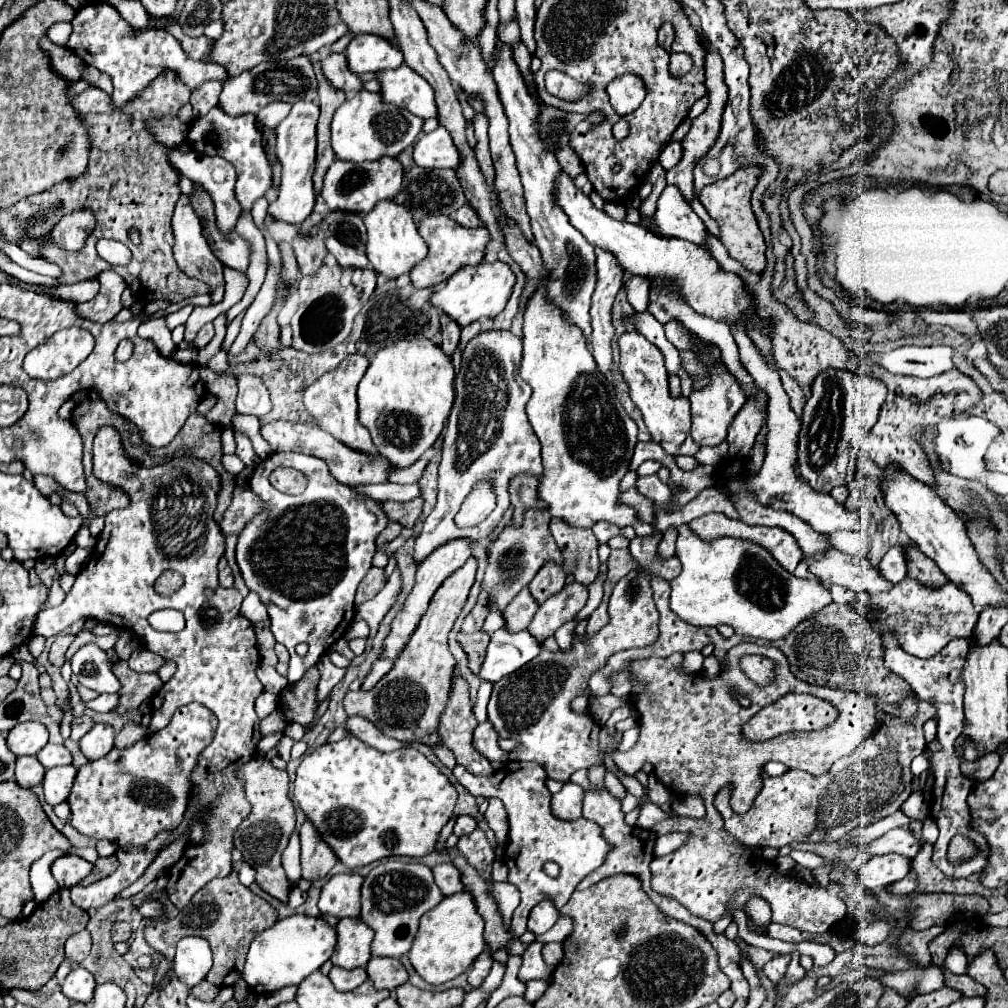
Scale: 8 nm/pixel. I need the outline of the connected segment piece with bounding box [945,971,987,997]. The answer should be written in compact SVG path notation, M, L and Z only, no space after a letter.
M945 971L945 985L961 991L965 997L975 997L975 995L987 993L987 989L981 983L975 983L975 979L971 979L969 975L953 975L949 971Z

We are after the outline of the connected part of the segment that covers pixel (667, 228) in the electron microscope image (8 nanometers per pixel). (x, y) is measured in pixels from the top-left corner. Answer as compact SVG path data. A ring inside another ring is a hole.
M667 185L657 201L657 211L653 217L647 217L639 221L641 227L647 227L649 231L657 231L667 237L681 237L693 243L699 243L703 247L703 237L707 233L701 219L695 215L691 205L681 195L679 187Z

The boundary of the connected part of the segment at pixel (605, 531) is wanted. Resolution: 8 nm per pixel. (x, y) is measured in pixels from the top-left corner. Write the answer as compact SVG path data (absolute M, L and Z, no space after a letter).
M597 521L591 529L593 529L595 537L599 539L599 543L607 543L613 535L619 535L619 533L623 533L623 535L633 535L631 529L623 529L623 531L619 531L615 525L611 525L611 523L607 523L607 521Z

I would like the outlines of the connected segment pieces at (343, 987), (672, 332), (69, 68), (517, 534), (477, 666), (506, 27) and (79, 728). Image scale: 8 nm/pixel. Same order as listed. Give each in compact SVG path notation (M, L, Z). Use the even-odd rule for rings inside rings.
M333 967L329 971L329 979L333 981L335 989L339 991L353 991L357 989L363 981L367 981L367 973L363 967L357 969L343 969L343 967Z
M667 323L665 325L667 339L677 347L677 349L689 349L689 335L679 323Z
M43 37L43 39L39 41L39 47L49 53L51 65L53 65L53 69L55 69L59 75L63 75L63 77L69 79L69 81L81 79L83 61L81 61L79 57L75 57L69 49L55 45L48 37Z
M533 507L525 511L523 517L513 519L497 537L497 541L489 547L489 567L485 571L485 579L481 587L483 595L489 599L489 607L497 605L503 611L507 603L535 577L535 573L543 563L547 561L563 563L561 551L551 539L549 521L551 521L551 515L545 509Z
M477 631L473 635L467 635L467 633L461 633L457 637L457 641L463 645L463 649L467 651L469 655L469 667L473 673L479 673L481 671L481 663L485 659L485 653L487 653L487 643L489 643L489 633L485 631Z
M511 21L511 23L503 23L503 27L499 27L499 35L503 35L503 41L513 41L515 43L515 39L521 39L521 33L519 33L519 25L515 23L515 21Z
M77 717L77 719L73 719L73 725L71 725L71 739L73 741L79 741L91 727L93 727L95 723L93 723L93 719L91 717Z

